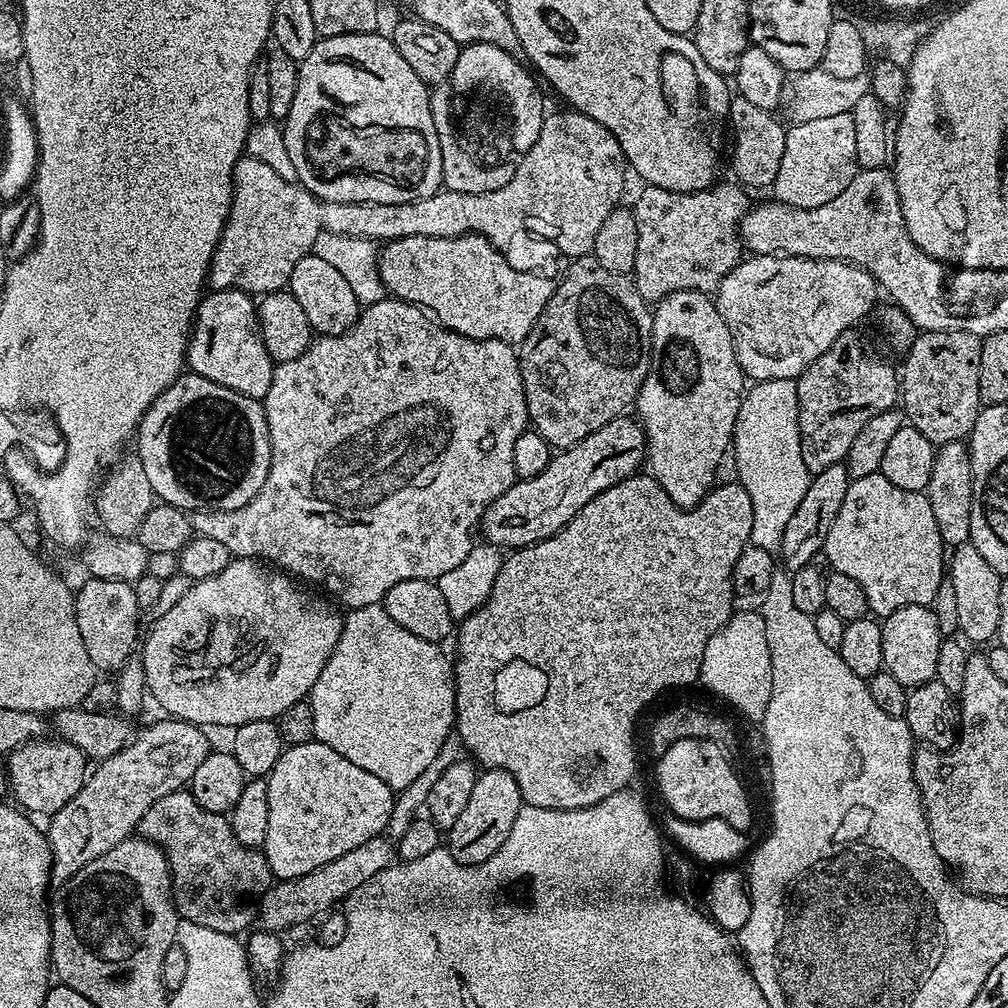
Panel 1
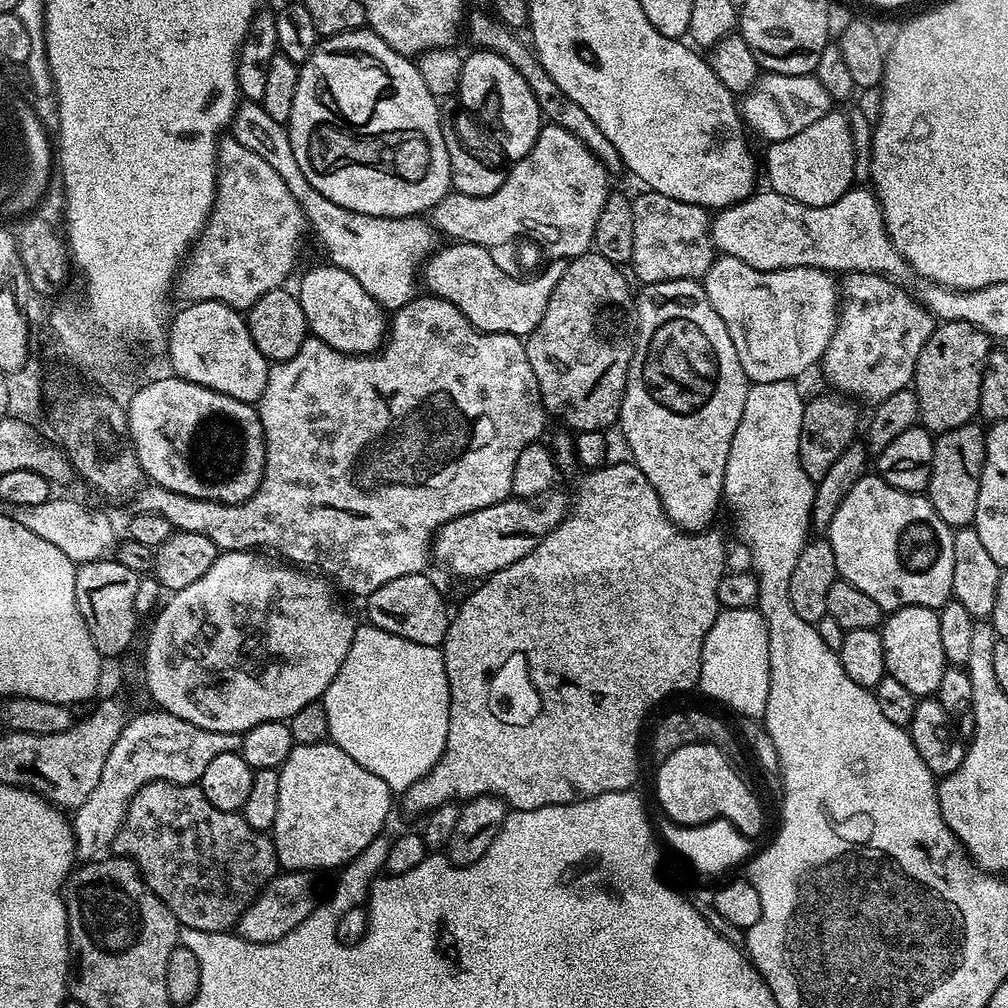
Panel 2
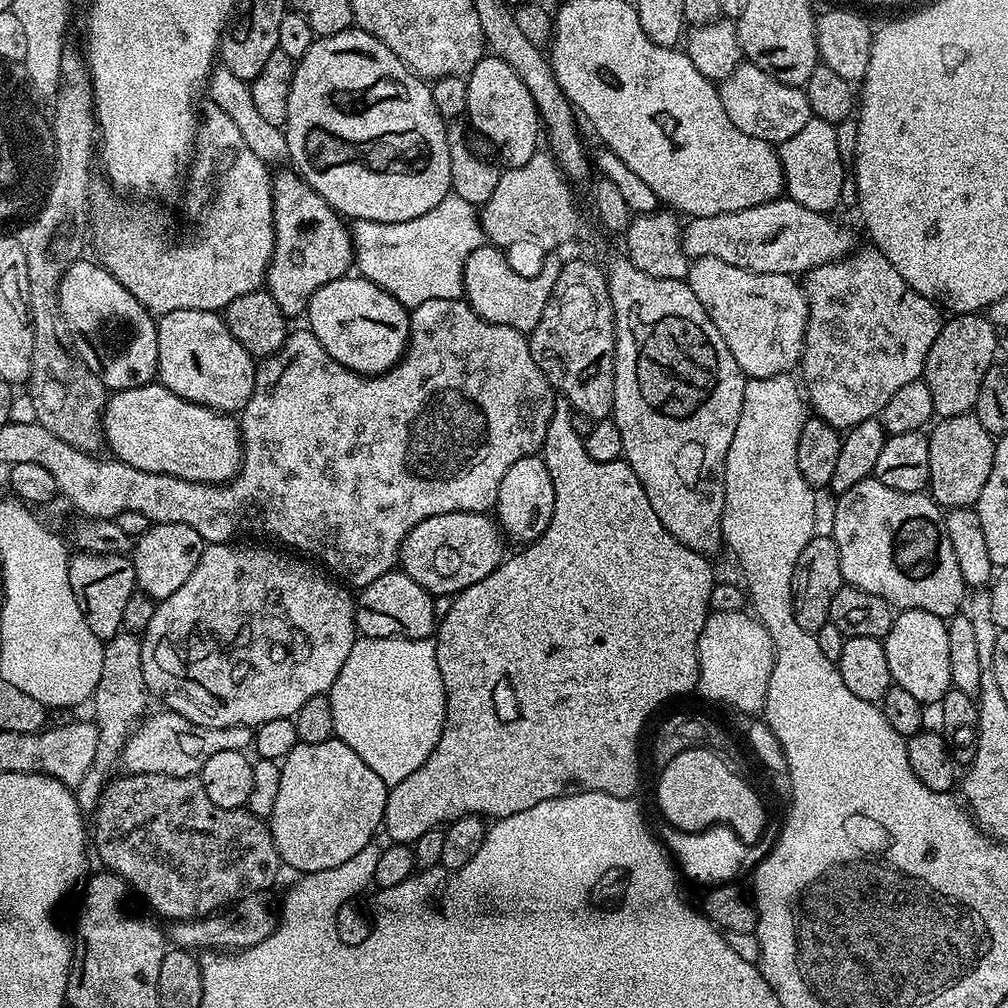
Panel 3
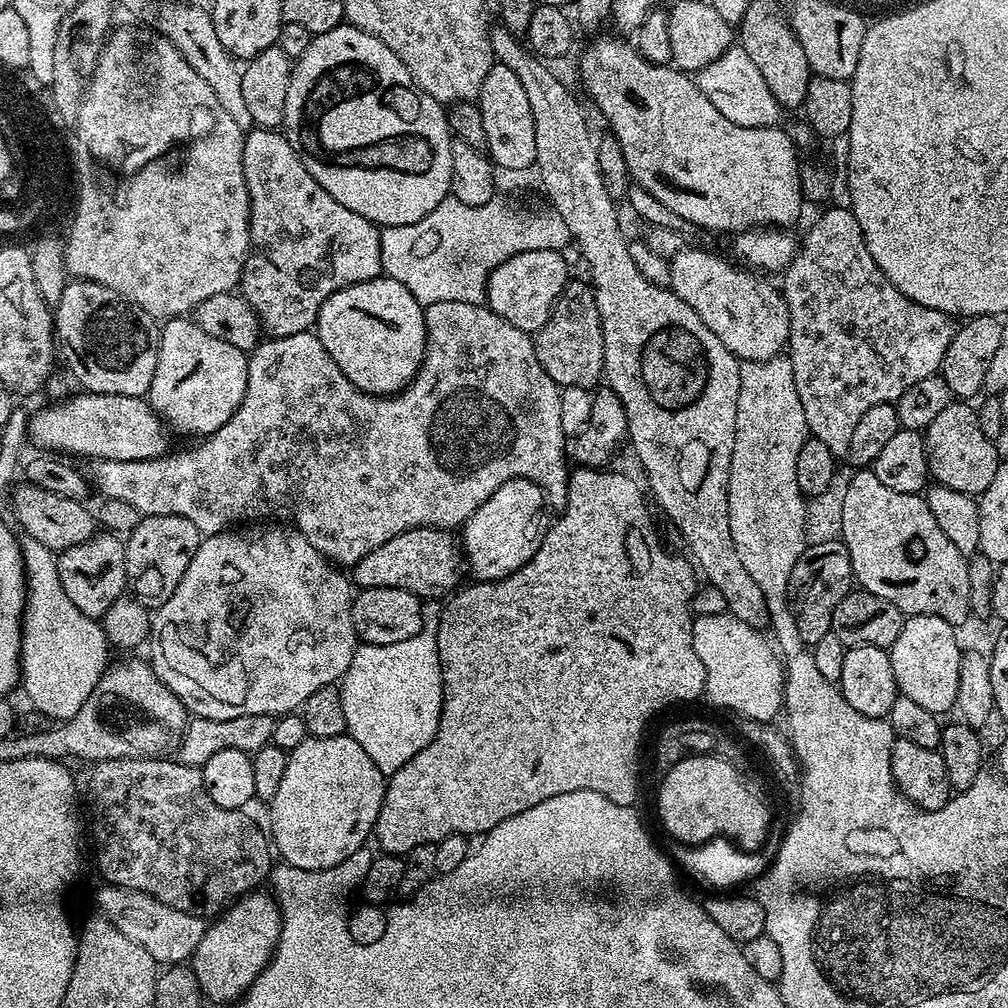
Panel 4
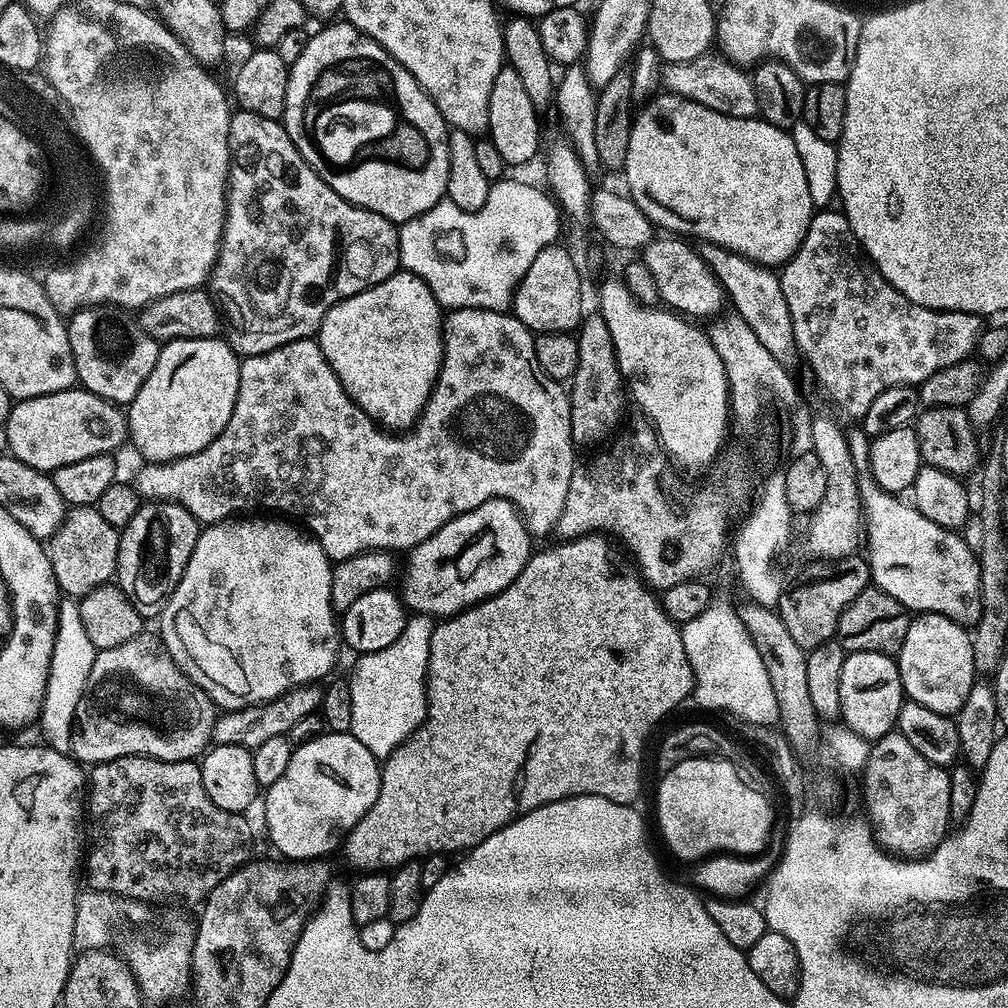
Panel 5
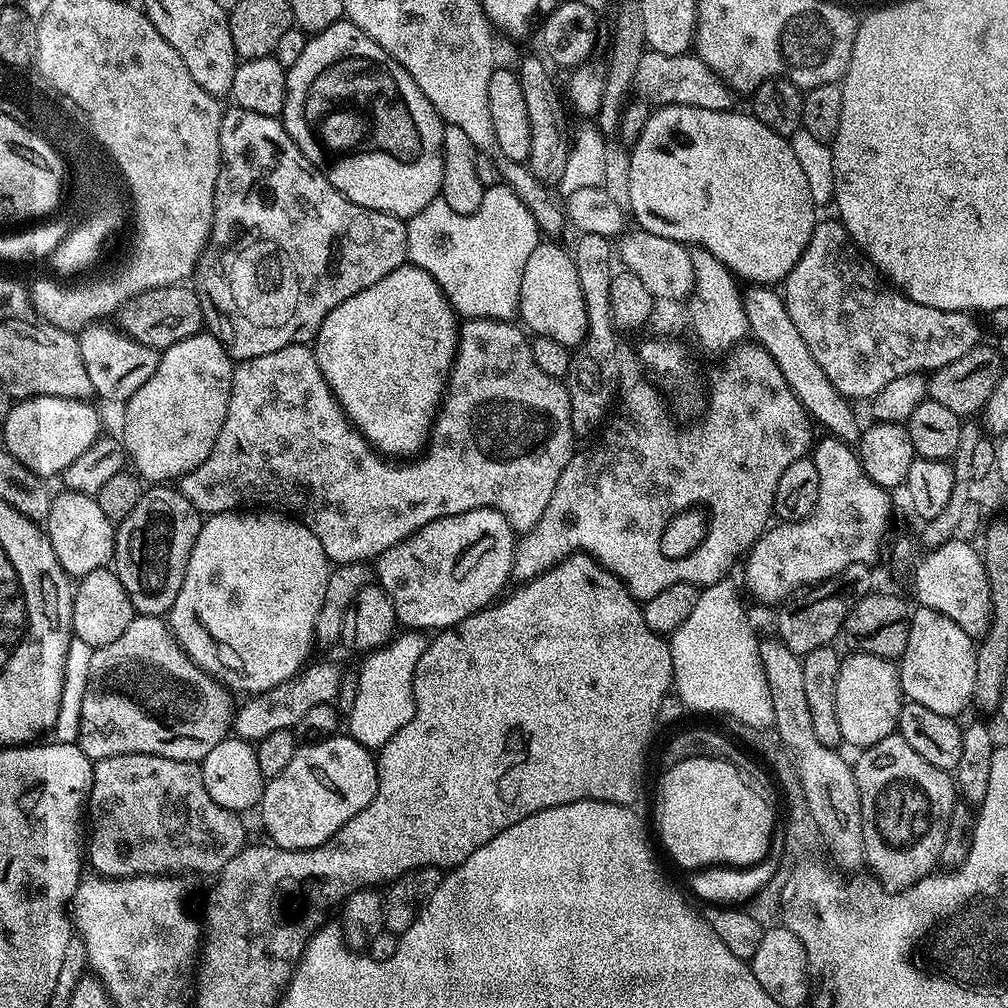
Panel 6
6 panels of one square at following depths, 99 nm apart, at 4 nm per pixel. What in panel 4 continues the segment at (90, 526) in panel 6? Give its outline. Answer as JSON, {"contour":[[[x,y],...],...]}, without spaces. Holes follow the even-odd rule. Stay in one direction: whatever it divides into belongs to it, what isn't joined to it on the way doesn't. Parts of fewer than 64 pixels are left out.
{"contour":[[[97,534],[78,546],[70,546],[56,557],[58,575],[69,605],[75,611],[77,608],[82,615],[89,616],[92,619],[89,621],[99,621],[108,607],[125,595],[128,588],[125,547],[125,541],[119,535]]]}

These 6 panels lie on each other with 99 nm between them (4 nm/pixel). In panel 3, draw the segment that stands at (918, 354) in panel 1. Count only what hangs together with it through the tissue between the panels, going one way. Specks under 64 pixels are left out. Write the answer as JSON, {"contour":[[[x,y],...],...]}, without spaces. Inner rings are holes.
{"contour":[[[965,312],[945,319],[940,325],[938,338],[930,346],[924,363],[924,384],[930,386],[930,398],[934,398],[937,417],[967,416],[978,402],[978,386],[986,378],[986,370],[993,367],[996,356],[998,329],[987,315]]]}

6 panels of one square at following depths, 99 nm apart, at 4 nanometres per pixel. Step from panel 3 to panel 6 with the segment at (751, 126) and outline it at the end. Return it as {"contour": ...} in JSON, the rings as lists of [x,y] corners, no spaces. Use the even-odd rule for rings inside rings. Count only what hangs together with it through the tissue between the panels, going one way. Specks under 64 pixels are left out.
{"contour":[[[646,50],[635,72],[635,85],[646,87],[645,95],[658,106],[665,104],[698,106],[699,109],[729,111],[732,107],[733,91],[716,72],[706,66],[703,59],[695,54],[658,54]]]}

